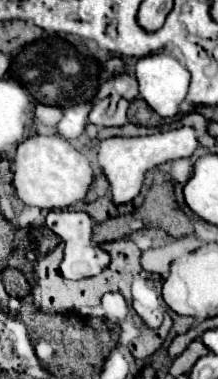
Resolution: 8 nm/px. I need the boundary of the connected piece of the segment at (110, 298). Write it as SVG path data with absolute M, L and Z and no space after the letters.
M108 292L103 295L101 303L93 307L88 316L100 316L113 323L118 323L118 316L127 316L130 311L128 303L120 293Z

